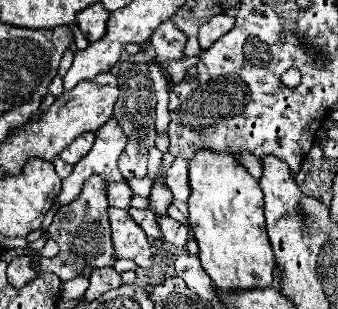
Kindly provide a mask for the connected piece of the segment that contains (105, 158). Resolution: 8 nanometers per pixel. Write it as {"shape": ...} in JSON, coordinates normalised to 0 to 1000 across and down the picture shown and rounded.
{"shape":[[[328,382],[311,408],[281,427],[281,466],[257,505],[246,505],[222,537],[204,576],[186,583],[186,615],[163,641],[163,673],[186,673],[210,660],[234,628],[263,570],[287,563],[317,589],[358,589],[358,557],[346,544],[346,518],[370,479],[376,440],[358,427],[340,382]]]}

